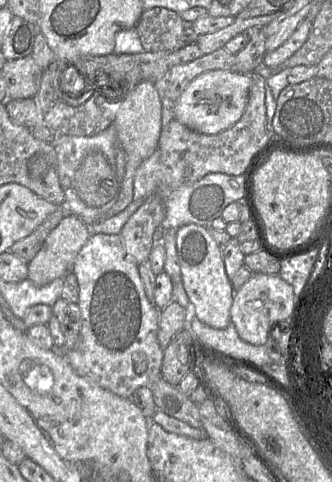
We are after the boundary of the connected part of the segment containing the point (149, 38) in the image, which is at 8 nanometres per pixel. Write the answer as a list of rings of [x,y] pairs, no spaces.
[[[164,7],[144,10],[135,26],[144,51],[172,51],[183,46],[183,22],[179,13]]]

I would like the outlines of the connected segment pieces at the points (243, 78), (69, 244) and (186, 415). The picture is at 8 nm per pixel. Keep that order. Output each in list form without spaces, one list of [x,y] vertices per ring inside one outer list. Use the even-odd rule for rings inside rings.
[[[209,70],[195,77],[181,93],[174,107],[174,119],[190,130],[216,135],[233,127],[242,117],[249,98],[250,73]]]
[[[66,214],[48,234],[43,246],[34,258],[28,262],[28,279],[38,286],[44,286],[57,278],[64,278],[71,273],[77,255],[91,234],[90,227],[79,217]]]
[[[162,377],[149,386],[158,411],[176,418],[188,425],[202,429],[198,405],[183,394],[177,386],[169,384]]]

